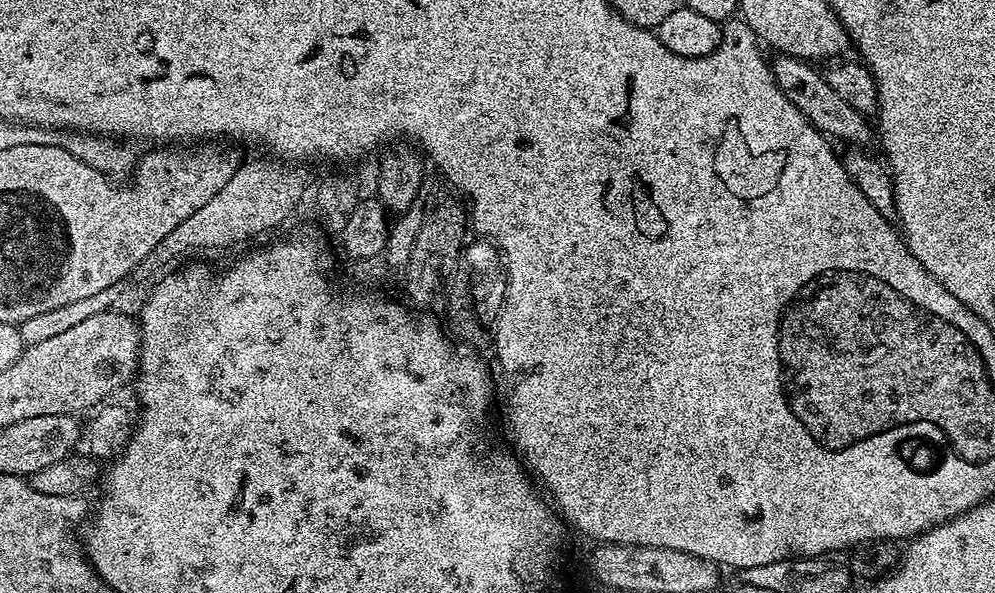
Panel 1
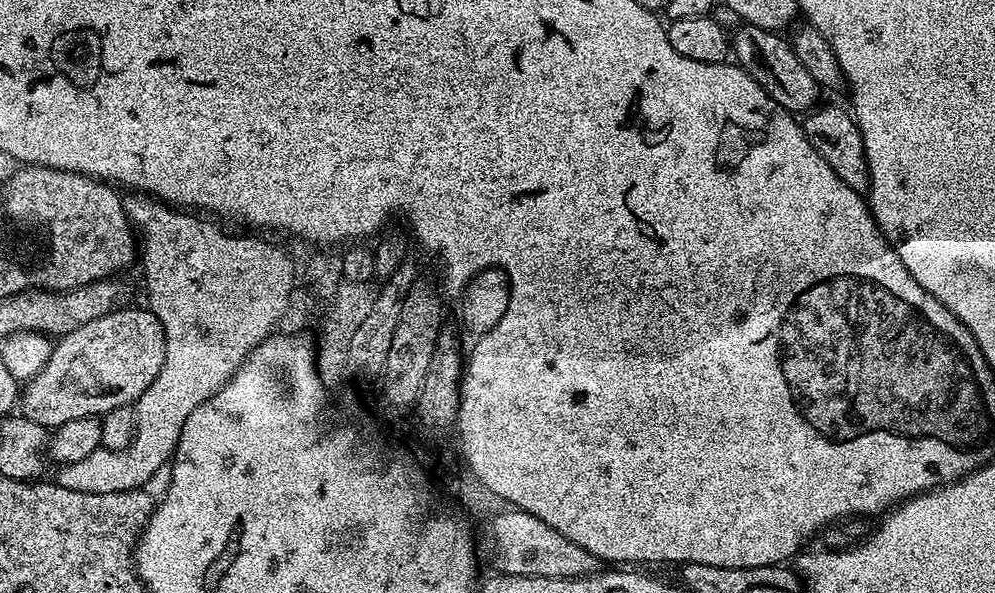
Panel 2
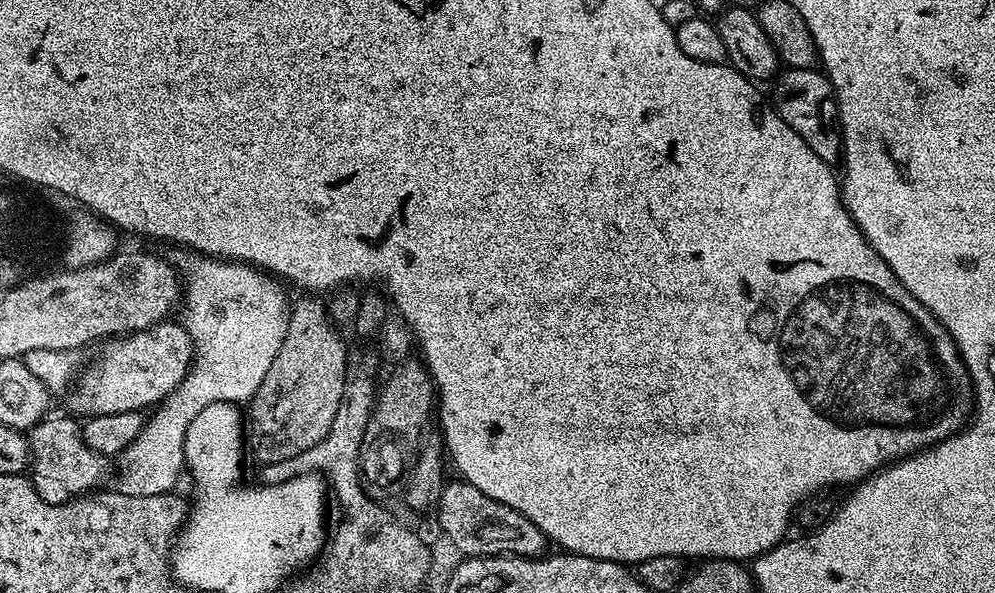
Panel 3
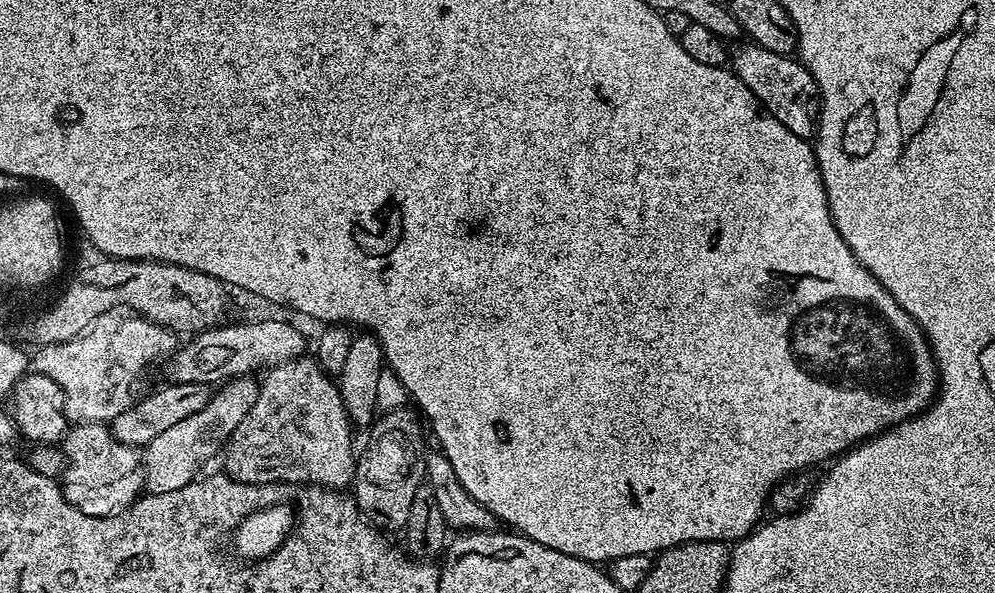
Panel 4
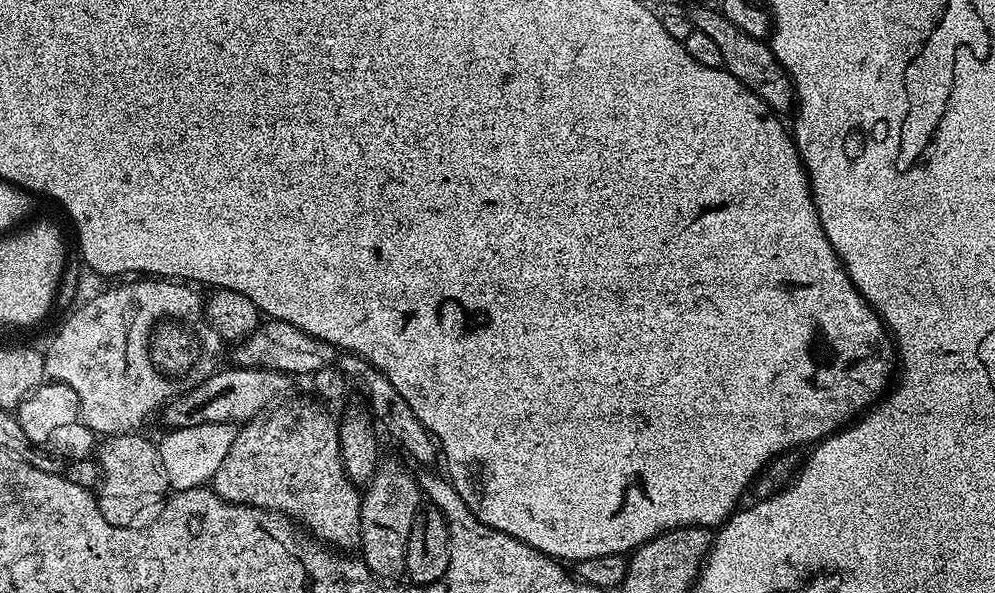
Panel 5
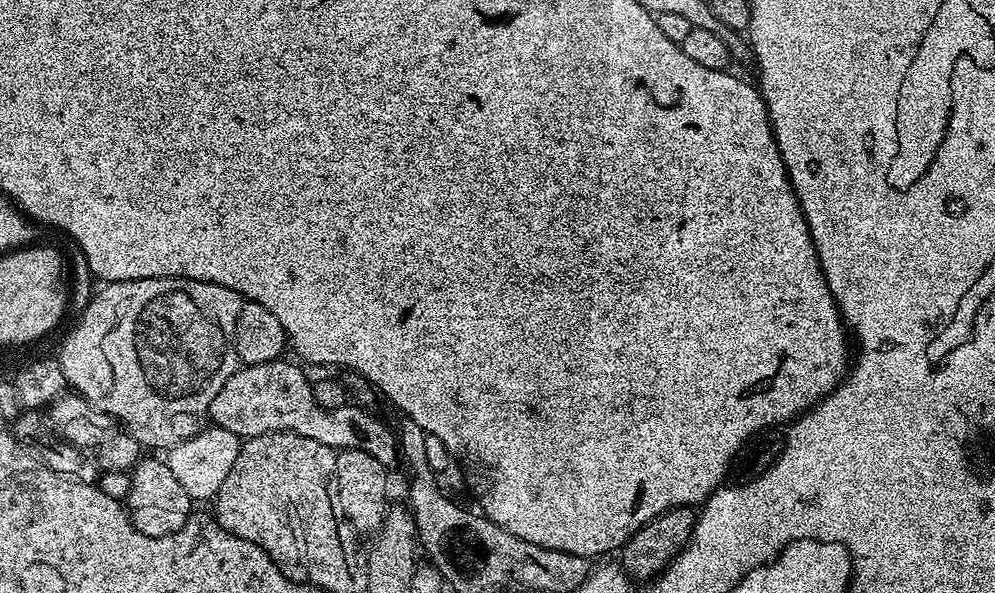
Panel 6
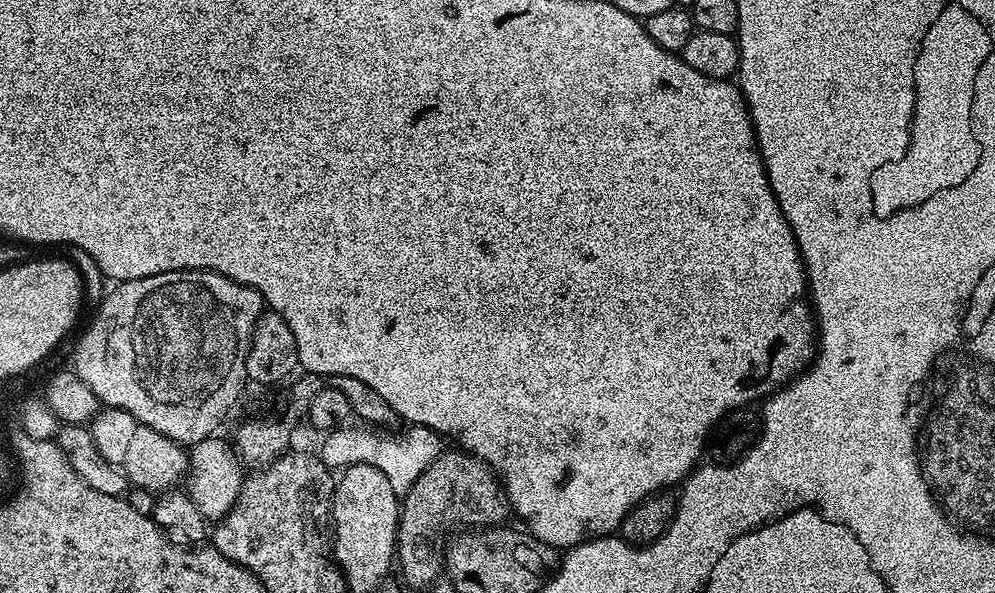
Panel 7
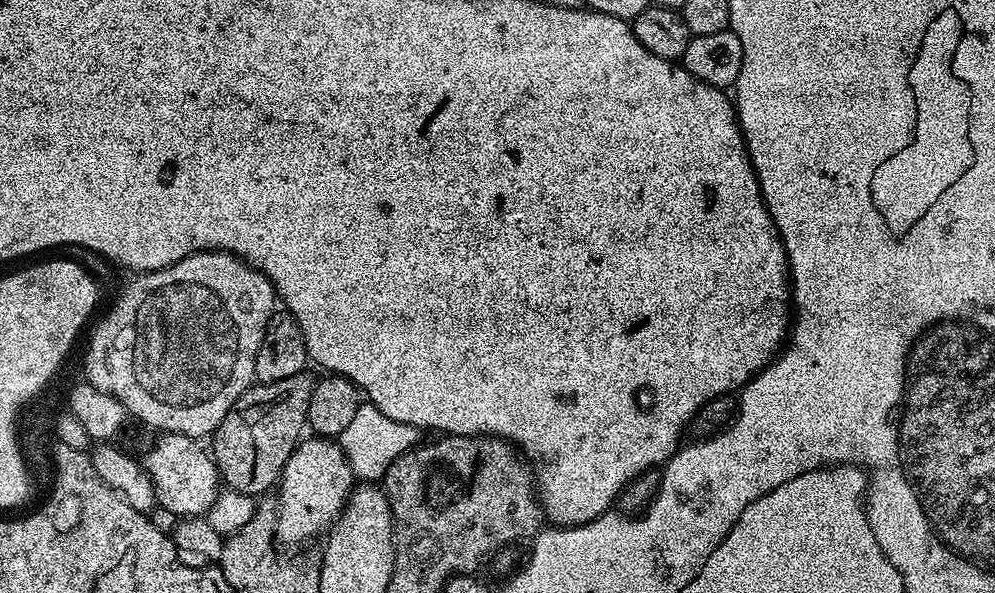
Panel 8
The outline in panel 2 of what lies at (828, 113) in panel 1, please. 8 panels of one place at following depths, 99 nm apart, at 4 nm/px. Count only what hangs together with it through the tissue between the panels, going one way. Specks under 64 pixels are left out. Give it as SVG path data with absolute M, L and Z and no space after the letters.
M741 23L730 36L730 52L735 63L772 95L772 101L781 104L786 111L793 114L804 114L817 107L822 89L810 78L810 74L798 62L798 54L794 54L791 39L785 38L780 32L771 32L753 24Z

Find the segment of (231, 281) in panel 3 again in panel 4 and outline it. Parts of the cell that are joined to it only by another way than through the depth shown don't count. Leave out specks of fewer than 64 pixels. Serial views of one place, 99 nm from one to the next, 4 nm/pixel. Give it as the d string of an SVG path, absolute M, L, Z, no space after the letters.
M239 378L227 381L219 389L220 392L209 399L208 404L198 414L190 414L190 418L182 418L170 426L163 434L158 434L154 442L143 449L144 483L149 493L166 494L170 490L182 490L189 482L197 479L204 460L208 460L216 452L216 444L223 445L232 432L250 414L250 406L254 406L254 398L258 398L259 383L252 378Z

